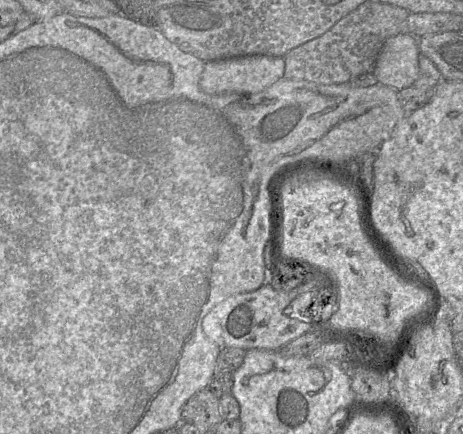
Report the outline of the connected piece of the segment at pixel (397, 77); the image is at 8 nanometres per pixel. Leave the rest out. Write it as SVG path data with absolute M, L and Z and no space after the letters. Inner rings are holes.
M398 34L386 40L372 73L380 84L396 90L411 87L419 78L418 40L410 34Z

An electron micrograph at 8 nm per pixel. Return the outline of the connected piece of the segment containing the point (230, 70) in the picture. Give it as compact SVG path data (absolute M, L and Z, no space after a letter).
M247 55L205 63L199 79L201 90L210 95L254 94L268 88L284 75L285 62L281 56Z

